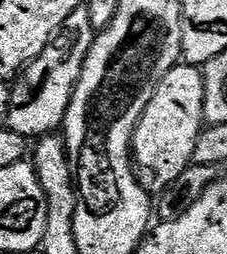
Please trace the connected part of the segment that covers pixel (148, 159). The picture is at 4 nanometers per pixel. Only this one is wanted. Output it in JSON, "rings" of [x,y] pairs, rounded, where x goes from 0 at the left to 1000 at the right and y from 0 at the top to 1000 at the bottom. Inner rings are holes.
{"rings":[[[819,248],[767,256],[692,327],[674,390],[656,390],[621,469],[595,488],[595,528],[577,535],[586,669],[612,732],[656,768],[696,768],[727,736],[744,736],[744,720],[762,720],[762,705],[780,705],[780,689],[797,689],[797,673],[846,646],[850,579],[868,579],[868,547],[899,504],[890,283],[863,260]]]}

